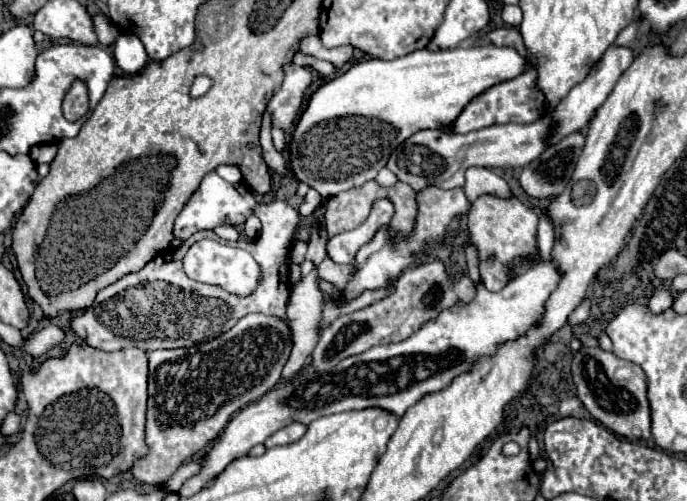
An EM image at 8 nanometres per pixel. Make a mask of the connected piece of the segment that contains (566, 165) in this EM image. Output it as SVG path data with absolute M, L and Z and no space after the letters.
M577 131L547 147L545 153L541 153L521 171L519 183L523 191L535 199L559 197L575 171L575 163L583 151L583 145L585 137Z

